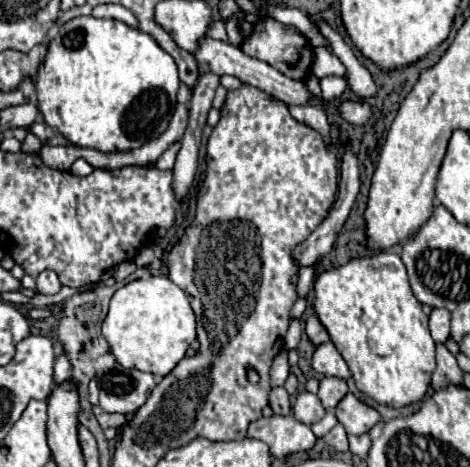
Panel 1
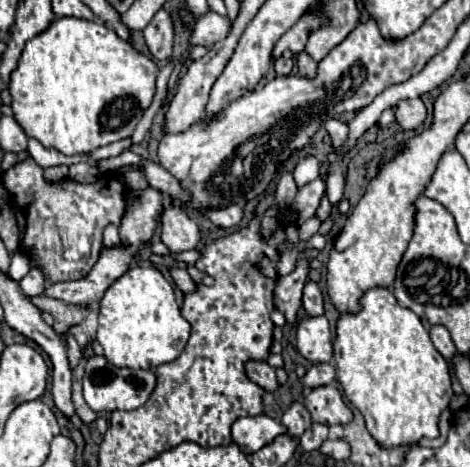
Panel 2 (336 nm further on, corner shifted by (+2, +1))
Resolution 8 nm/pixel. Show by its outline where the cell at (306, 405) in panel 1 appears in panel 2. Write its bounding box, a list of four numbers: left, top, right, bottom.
[282,402,312,438]

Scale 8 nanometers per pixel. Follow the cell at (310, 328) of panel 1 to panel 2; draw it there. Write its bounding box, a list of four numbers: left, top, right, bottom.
[302,282,324,316]

